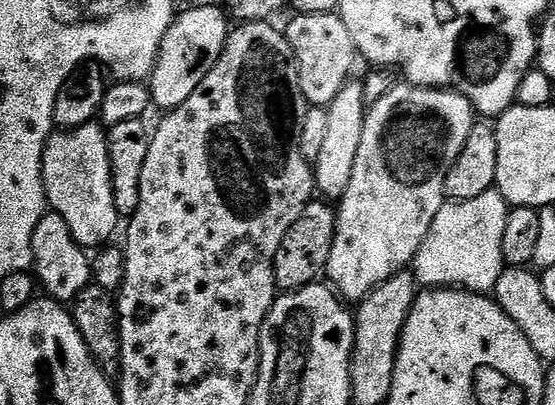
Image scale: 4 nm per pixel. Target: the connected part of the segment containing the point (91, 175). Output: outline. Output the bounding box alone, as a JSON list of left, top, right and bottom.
[42,121,120,248]

